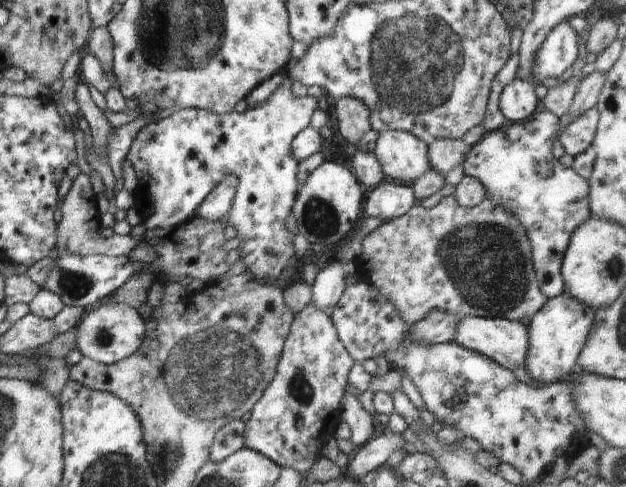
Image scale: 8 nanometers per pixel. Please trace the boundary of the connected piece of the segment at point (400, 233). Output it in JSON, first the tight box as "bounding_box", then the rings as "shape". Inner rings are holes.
{"bounding_box":[352,195,549,326],"shape":[[[454,195],[444,196],[440,202],[432,208],[412,206],[404,215],[392,218],[387,223],[380,225],[372,232],[368,233],[363,240],[362,253],[352,262],[355,263],[356,273],[362,275],[365,281],[368,281],[374,289],[378,290],[386,300],[392,301],[402,319],[411,326],[434,310],[440,310],[441,312],[446,312],[460,318],[464,316],[504,318],[523,322],[527,325],[531,317],[537,311],[540,311],[542,306],[546,305],[546,302],[549,300],[541,292],[539,283],[537,282],[531,256],[531,243],[522,222],[519,220],[518,216],[515,216],[511,211],[503,208],[502,204],[494,203],[490,198],[484,198],[478,205],[471,208],[462,207],[456,201]]]}

